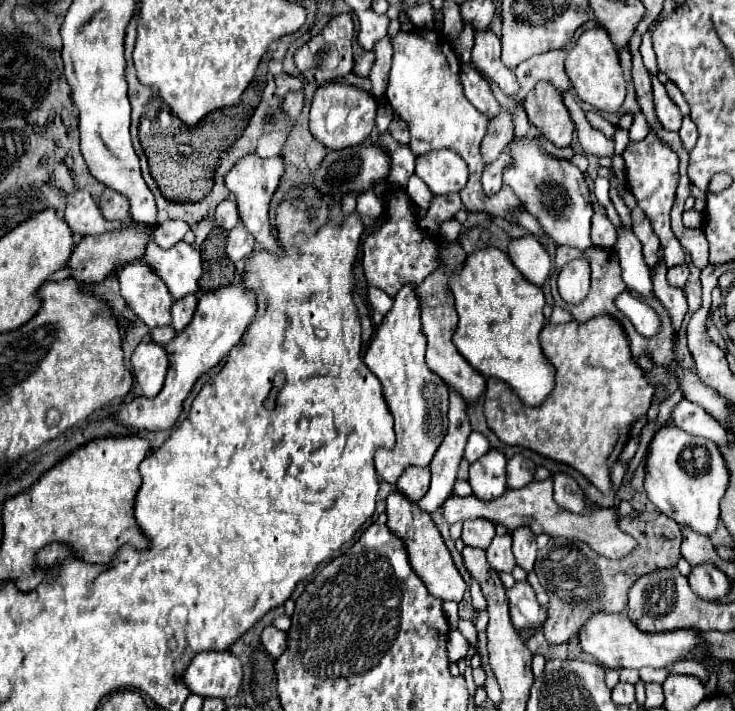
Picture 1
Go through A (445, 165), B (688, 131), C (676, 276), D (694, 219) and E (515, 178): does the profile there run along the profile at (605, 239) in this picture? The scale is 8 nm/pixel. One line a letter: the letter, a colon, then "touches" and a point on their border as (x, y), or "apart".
A: apart
B: apart
C: apart
D: apart
E: touches (590, 229)

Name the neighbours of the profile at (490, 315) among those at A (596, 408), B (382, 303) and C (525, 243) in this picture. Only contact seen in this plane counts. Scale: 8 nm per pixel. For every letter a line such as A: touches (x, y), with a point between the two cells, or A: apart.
A: touches (515, 391)
B: apart
C: touches (520, 272)

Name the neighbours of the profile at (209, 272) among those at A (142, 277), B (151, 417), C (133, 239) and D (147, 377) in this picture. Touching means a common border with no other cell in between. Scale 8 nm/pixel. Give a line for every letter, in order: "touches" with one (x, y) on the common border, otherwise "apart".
A: apart
B: touches (216, 288)
C: apart
D: apart

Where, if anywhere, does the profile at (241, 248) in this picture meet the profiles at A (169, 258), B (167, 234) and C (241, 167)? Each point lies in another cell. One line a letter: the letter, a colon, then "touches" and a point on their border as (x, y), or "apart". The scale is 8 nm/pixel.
A: apart
B: apart
C: touches (249, 232)

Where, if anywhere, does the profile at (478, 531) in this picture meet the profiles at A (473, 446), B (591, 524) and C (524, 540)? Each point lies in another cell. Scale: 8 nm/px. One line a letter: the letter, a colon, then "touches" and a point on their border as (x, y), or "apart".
A: apart
B: touches (480, 517)
C: apart

